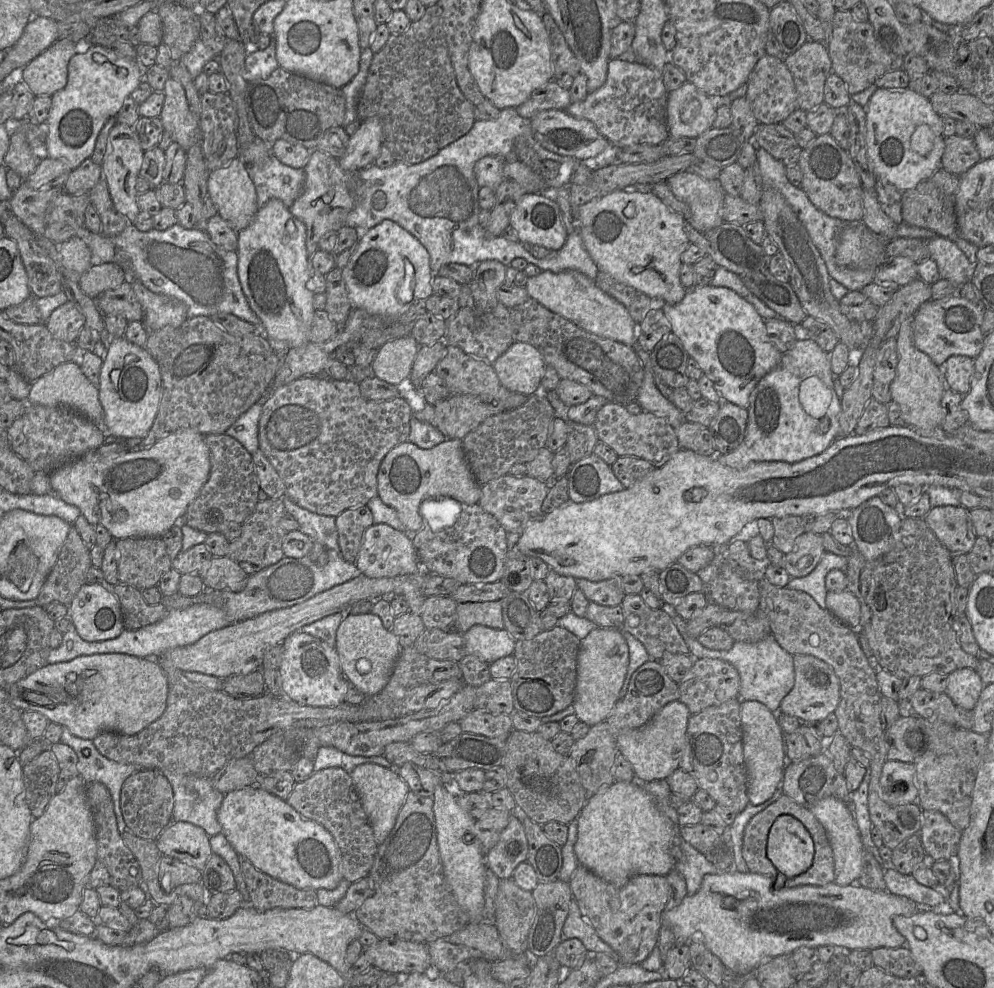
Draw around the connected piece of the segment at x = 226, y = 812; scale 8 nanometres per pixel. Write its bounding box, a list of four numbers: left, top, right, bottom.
[217,786,342,889]

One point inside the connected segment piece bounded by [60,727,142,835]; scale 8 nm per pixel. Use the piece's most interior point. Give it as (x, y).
(92, 766)

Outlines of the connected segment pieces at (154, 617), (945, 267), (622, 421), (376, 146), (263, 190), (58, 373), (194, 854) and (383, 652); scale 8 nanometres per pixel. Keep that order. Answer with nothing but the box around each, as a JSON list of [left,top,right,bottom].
[[112,583,168,631],[927,235,976,285],[593,402,680,468],[340,116,383,172],[247,153,305,208],[26,362,104,431],[155,822,212,870],[334,613,401,697]]

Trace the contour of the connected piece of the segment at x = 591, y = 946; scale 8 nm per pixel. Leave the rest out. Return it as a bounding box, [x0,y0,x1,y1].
[562,897,618,958]

